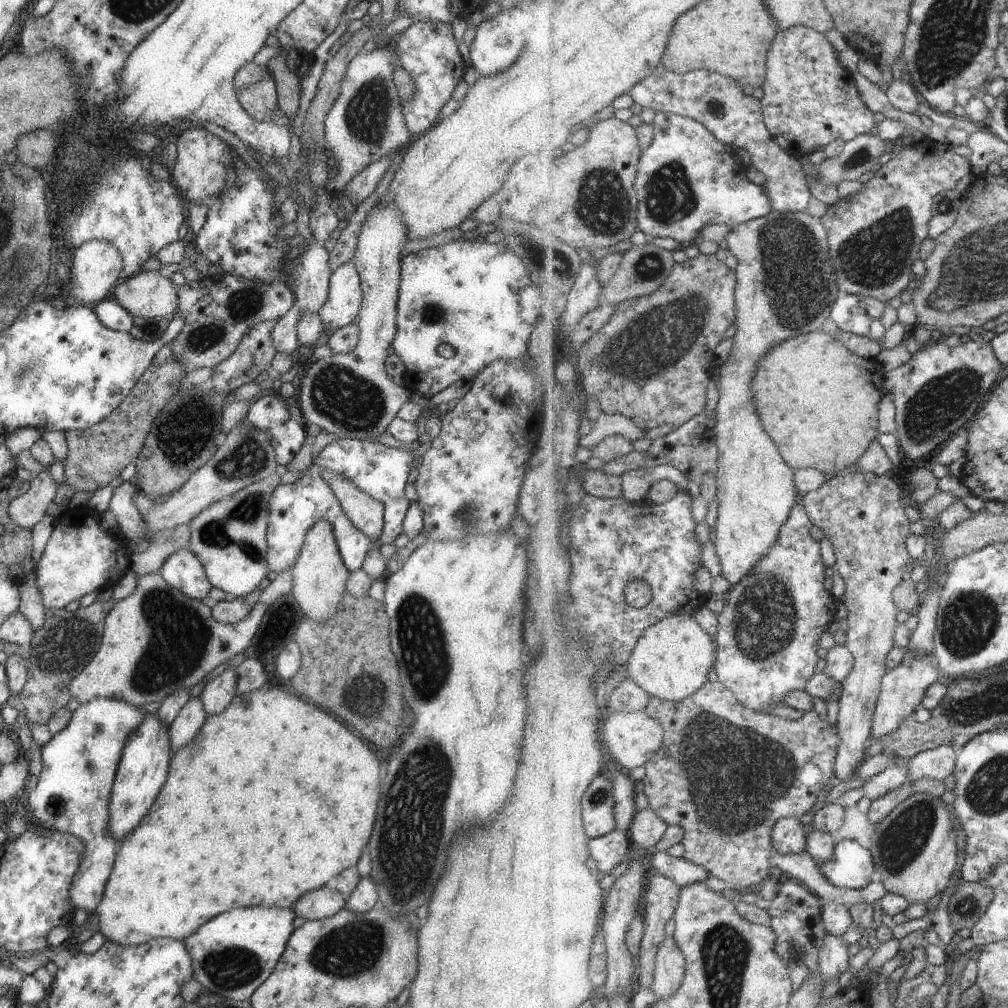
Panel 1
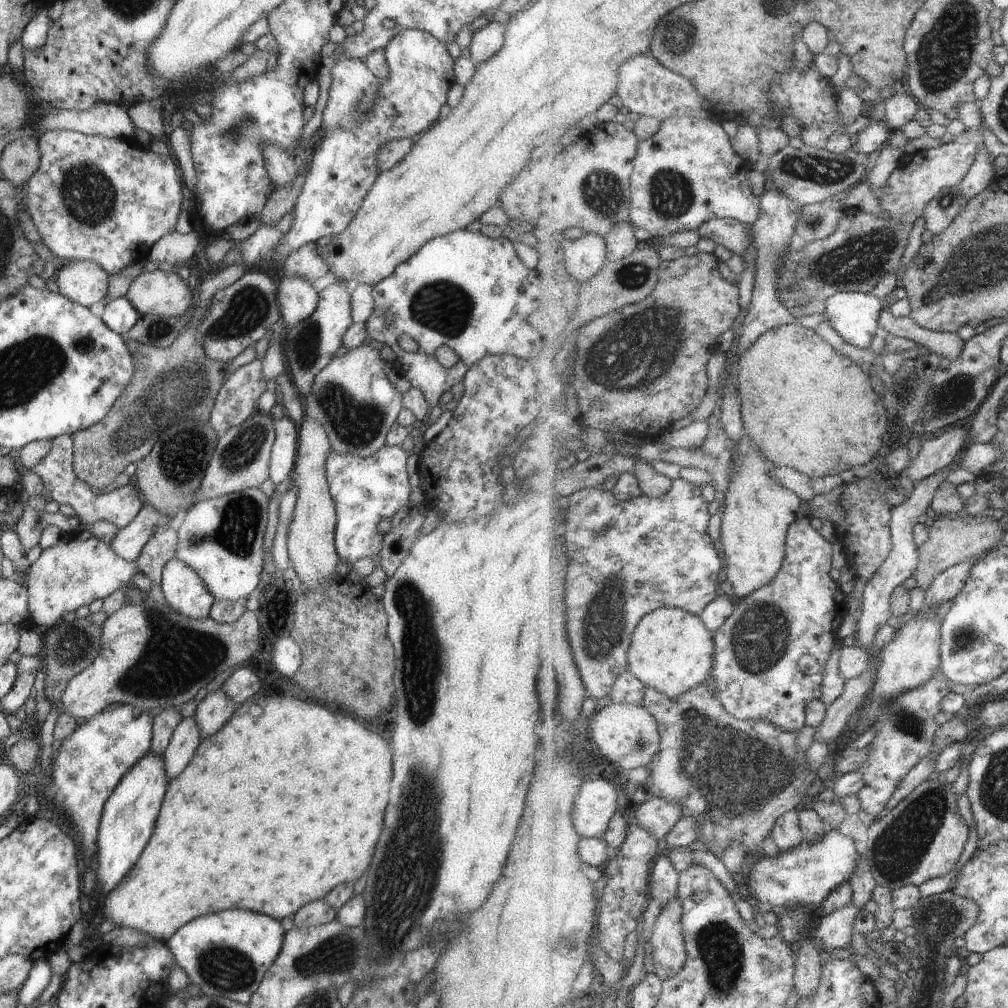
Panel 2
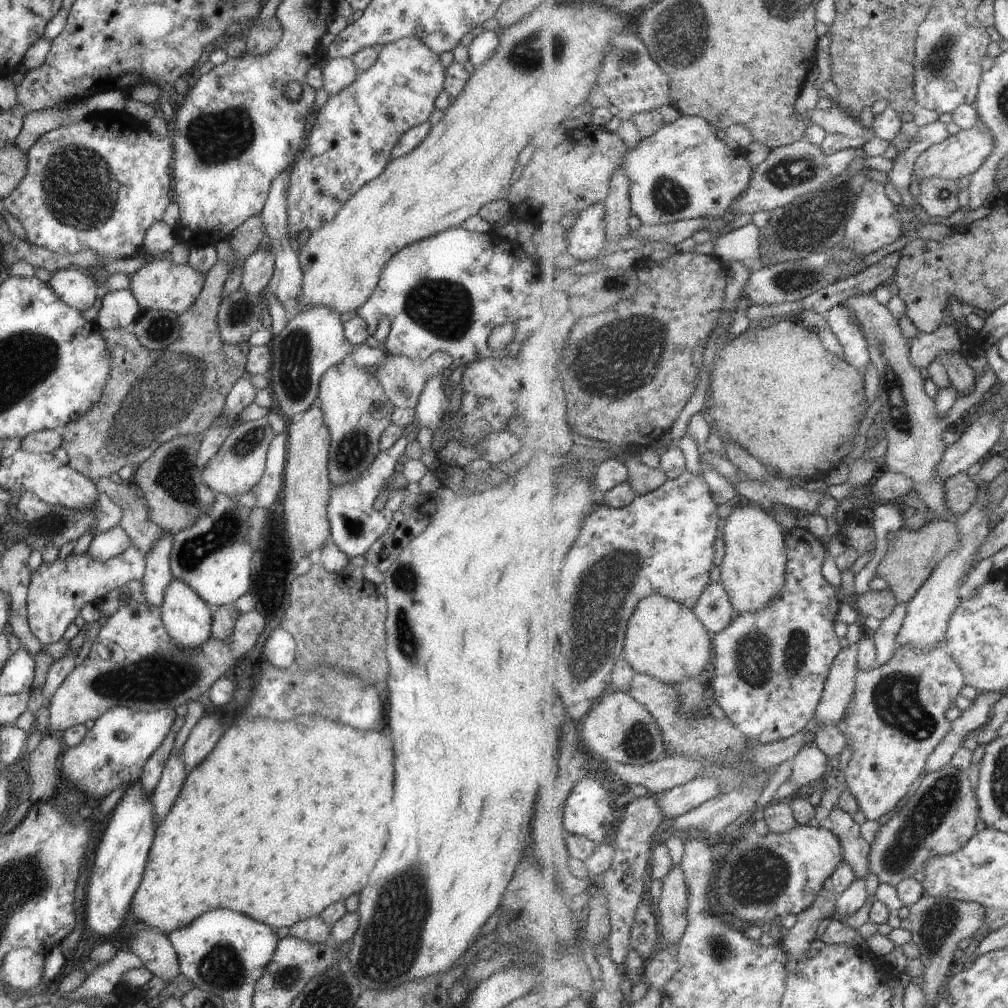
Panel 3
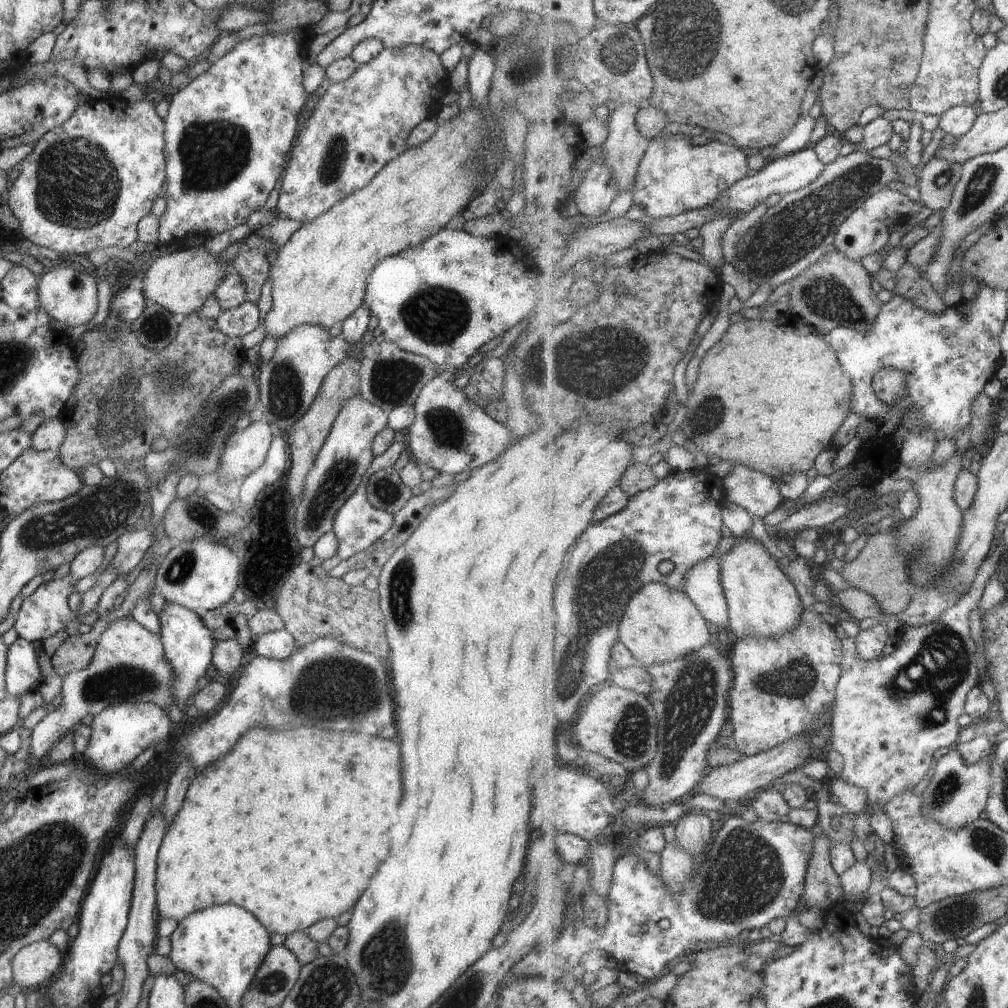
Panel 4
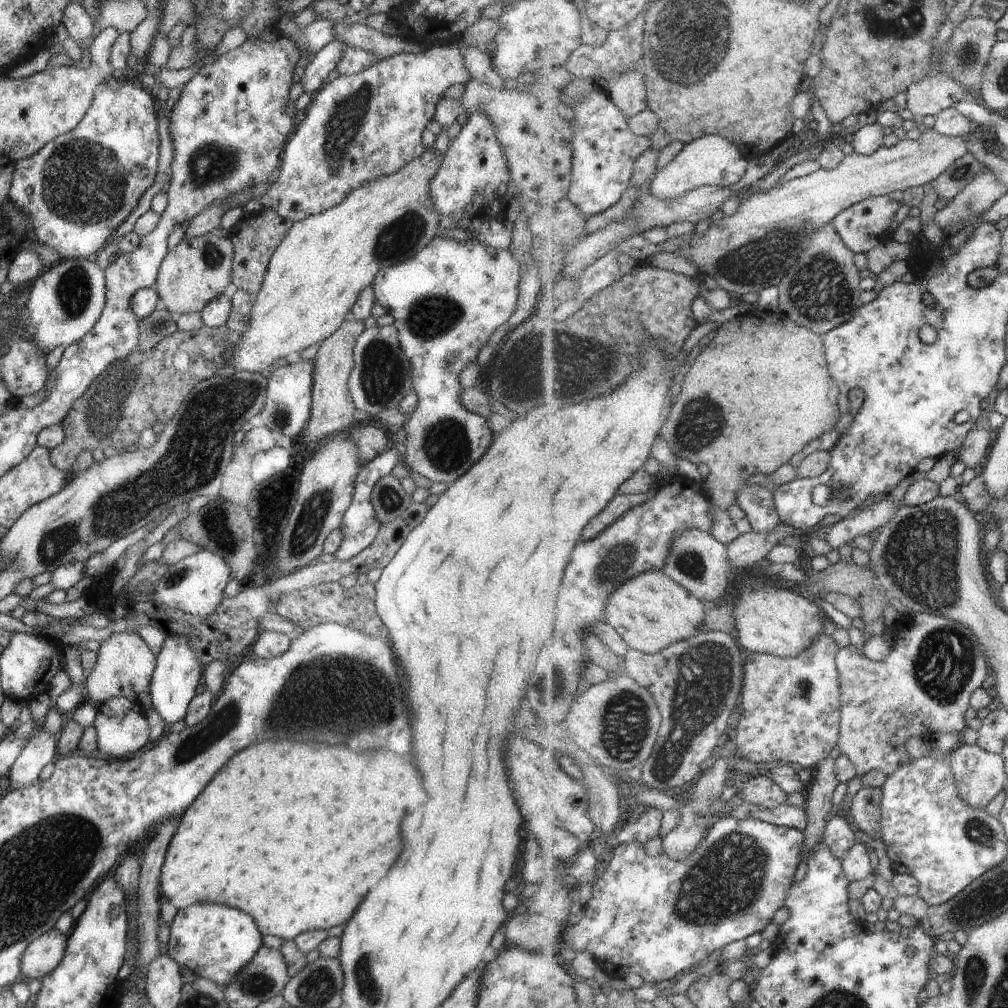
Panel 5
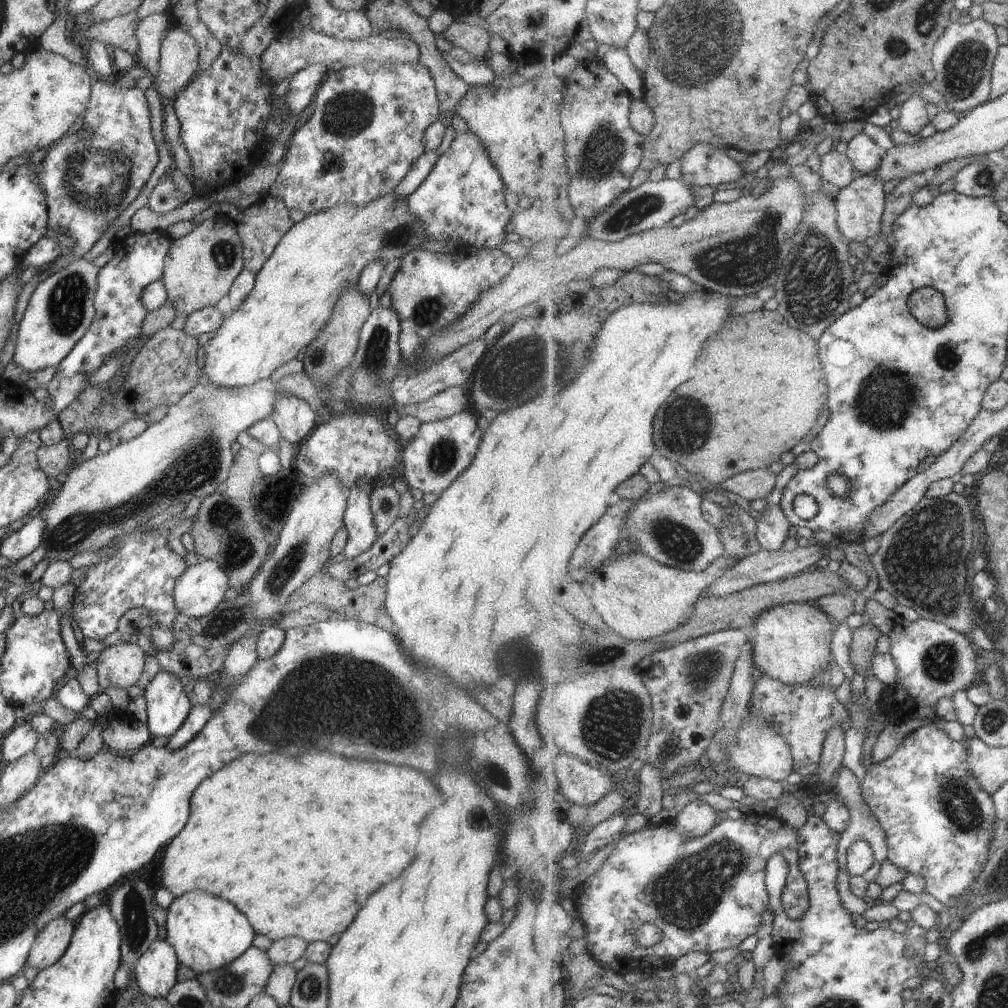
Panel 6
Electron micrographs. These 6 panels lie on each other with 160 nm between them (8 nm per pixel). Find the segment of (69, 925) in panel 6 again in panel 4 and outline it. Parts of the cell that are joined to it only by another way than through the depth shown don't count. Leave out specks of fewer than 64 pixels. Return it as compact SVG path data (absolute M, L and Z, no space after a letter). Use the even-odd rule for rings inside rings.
M48 940L35 941L11 957L12 982L26 990L41 989L59 968L62 954Z

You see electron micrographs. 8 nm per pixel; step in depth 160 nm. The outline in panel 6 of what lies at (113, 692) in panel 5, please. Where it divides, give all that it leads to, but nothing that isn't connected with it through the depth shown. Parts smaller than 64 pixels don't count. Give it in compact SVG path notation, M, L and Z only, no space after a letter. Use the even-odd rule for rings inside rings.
M115 643L99 652L95 661L101 691L108 686L123 688L136 684L143 672L146 654L135 643Z

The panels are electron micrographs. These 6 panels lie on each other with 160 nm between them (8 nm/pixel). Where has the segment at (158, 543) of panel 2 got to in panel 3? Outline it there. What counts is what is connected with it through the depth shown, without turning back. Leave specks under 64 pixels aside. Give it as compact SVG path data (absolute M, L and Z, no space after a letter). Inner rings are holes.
M130 482L111 484L107 486L108 502L119 506L122 511L121 520L117 522L119 528L127 534L130 541L145 554L151 550L151 542L159 538L159 528L152 521L148 520L146 503Z

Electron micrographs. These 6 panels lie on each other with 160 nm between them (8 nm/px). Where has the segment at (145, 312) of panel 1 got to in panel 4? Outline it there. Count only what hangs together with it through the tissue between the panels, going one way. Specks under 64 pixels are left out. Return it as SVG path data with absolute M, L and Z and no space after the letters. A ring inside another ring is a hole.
M204 245L188 246L167 255L158 253L142 276L139 276L142 282L140 291L147 302L158 304L181 317L197 312L207 295L214 292L227 272L227 265L220 265L218 255L209 254Z

